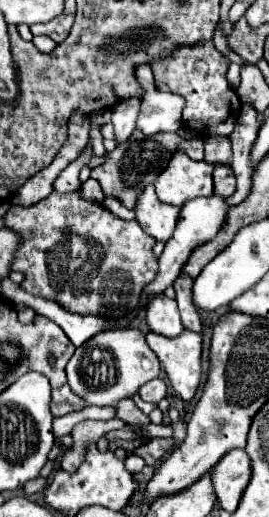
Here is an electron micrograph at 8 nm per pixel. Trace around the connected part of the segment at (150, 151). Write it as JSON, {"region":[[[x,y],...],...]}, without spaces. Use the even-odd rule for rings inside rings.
{"region":[[[135,129],[127,143],[121,143],[113,153],[107,153],[107,165],[93,169],[91,177],[99,181],[105,195],[119,199],[127,209],[135,209],[139,193],[143,193],[147,185],[155,183],[155,177],[159,177],[159,173],[167,167],[167,161],[171,161],[177,149],[183,149],[183,153],[187,153],[193,161],[203,161],[201,139],[185,139],[179,133],[155,133],[153,137],[147,137]]]}

